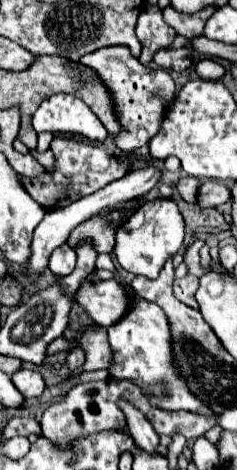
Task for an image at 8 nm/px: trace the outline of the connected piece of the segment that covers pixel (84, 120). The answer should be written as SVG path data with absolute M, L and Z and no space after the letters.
M69 93L47 97L33 115L35 131L51 133L79 133L91 141L103 141L107 137L105 127L91 109Z

